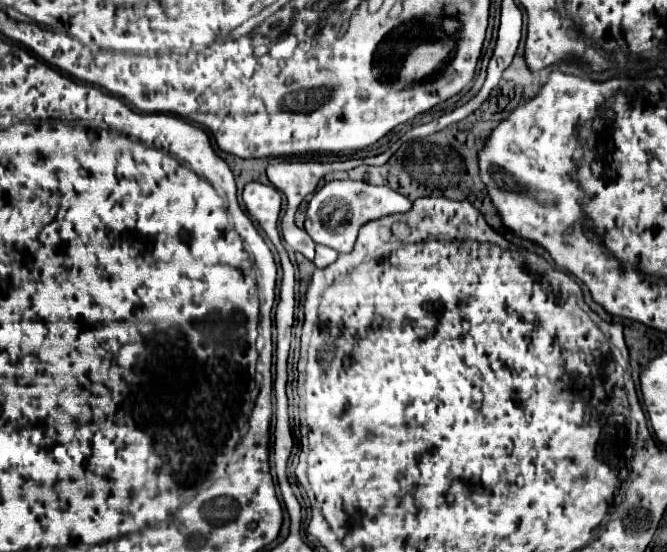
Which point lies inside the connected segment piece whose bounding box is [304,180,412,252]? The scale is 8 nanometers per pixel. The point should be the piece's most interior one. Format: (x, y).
(337, 211)

